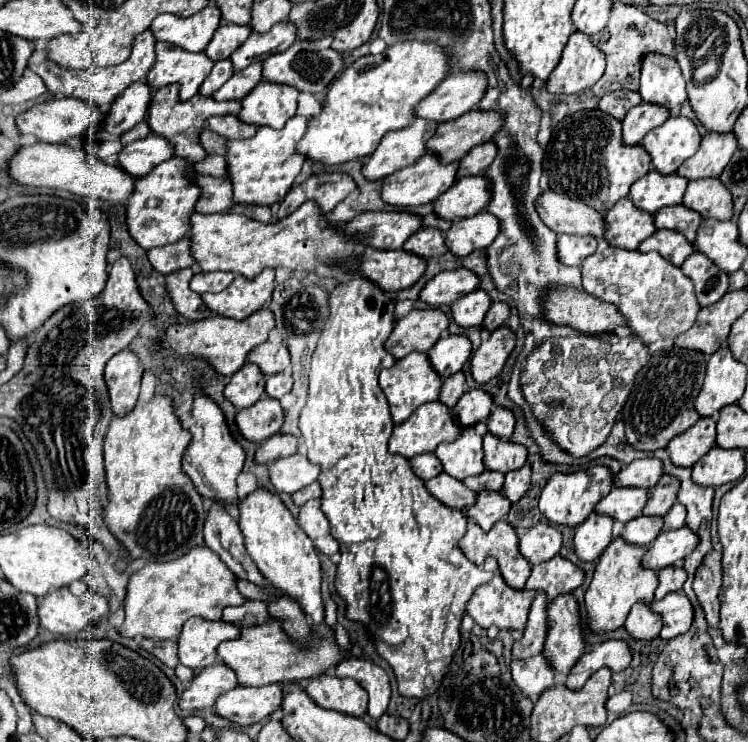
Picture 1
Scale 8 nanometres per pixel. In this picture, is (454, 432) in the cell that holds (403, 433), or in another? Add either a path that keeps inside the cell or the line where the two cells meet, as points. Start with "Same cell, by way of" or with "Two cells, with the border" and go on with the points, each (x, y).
Same cell, by way of (409, 430)

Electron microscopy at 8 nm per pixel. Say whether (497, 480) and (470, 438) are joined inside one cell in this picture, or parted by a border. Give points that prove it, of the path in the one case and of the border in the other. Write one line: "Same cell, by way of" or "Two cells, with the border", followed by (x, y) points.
Two cells, with the border (464, 481), (464, 478), (478, 476), (478, 474), (481, 474), (482, 472), (484, 472), (484, 470), (487, 469)

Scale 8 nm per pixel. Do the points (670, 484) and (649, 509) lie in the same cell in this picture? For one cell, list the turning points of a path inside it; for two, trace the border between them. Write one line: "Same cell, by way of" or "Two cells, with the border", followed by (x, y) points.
Same cell, by way of (660, 495)

